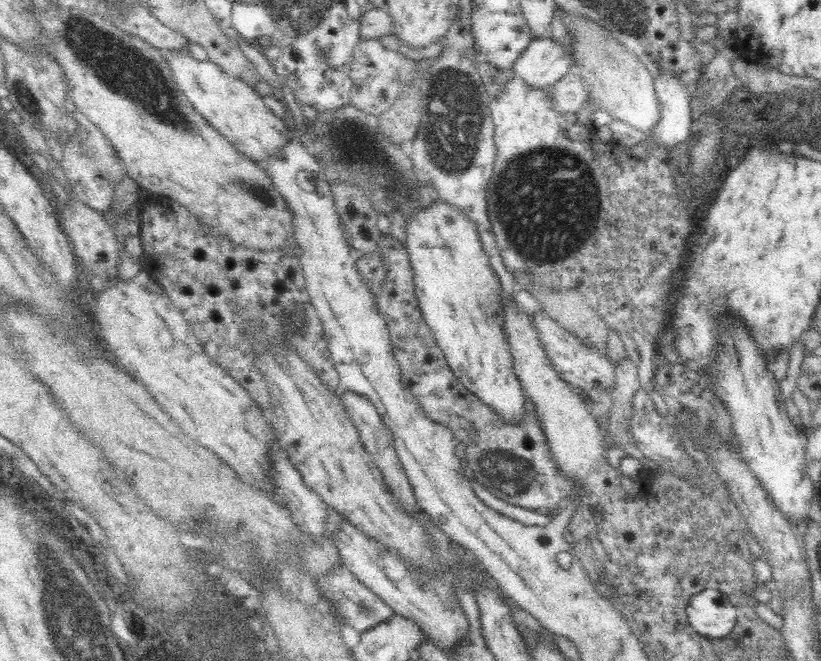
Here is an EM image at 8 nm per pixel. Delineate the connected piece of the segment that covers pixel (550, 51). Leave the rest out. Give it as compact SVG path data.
M568 34L565 39L560 42L551 35L540 36L514 64L516 73L542 88L562 80L575 64L574 37Z

